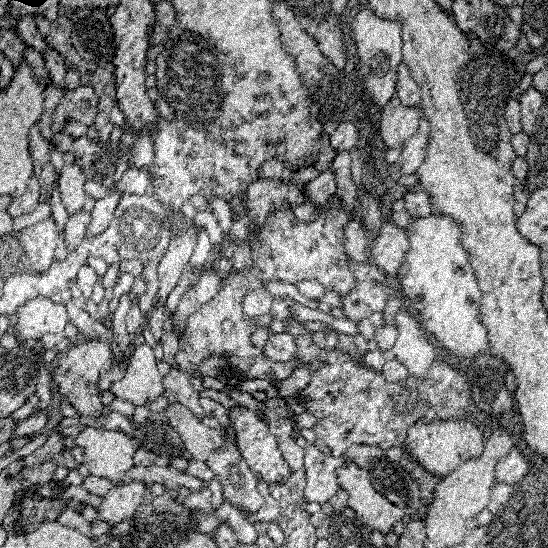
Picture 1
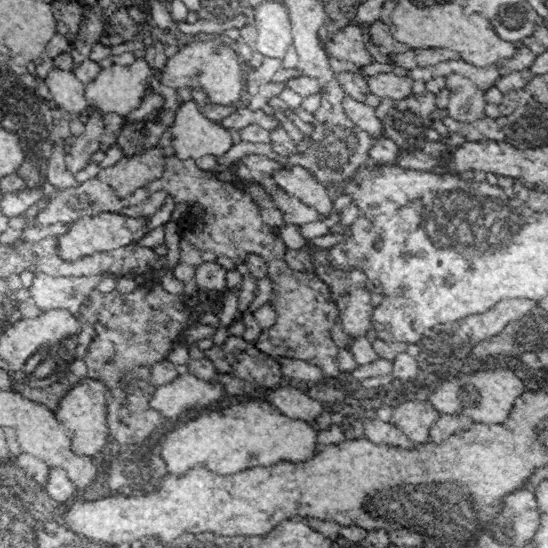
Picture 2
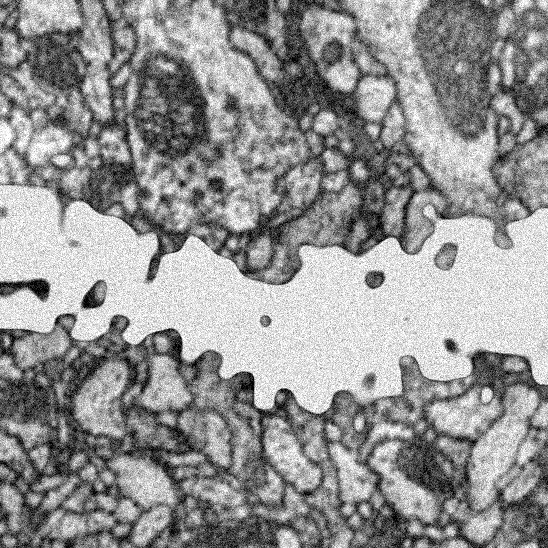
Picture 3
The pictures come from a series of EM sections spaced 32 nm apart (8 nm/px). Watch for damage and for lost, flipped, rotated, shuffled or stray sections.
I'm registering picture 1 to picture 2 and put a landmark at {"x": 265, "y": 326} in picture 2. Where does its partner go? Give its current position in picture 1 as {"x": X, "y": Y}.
{"x": 322, "y": 289}

